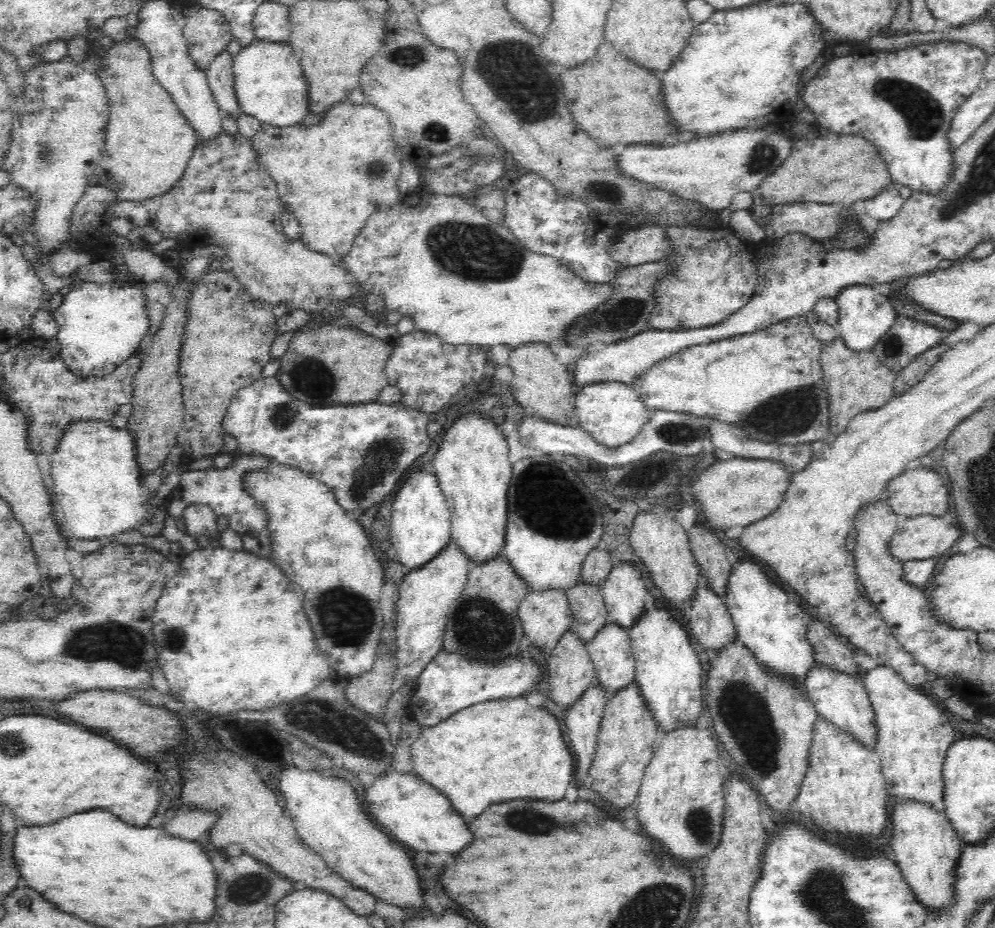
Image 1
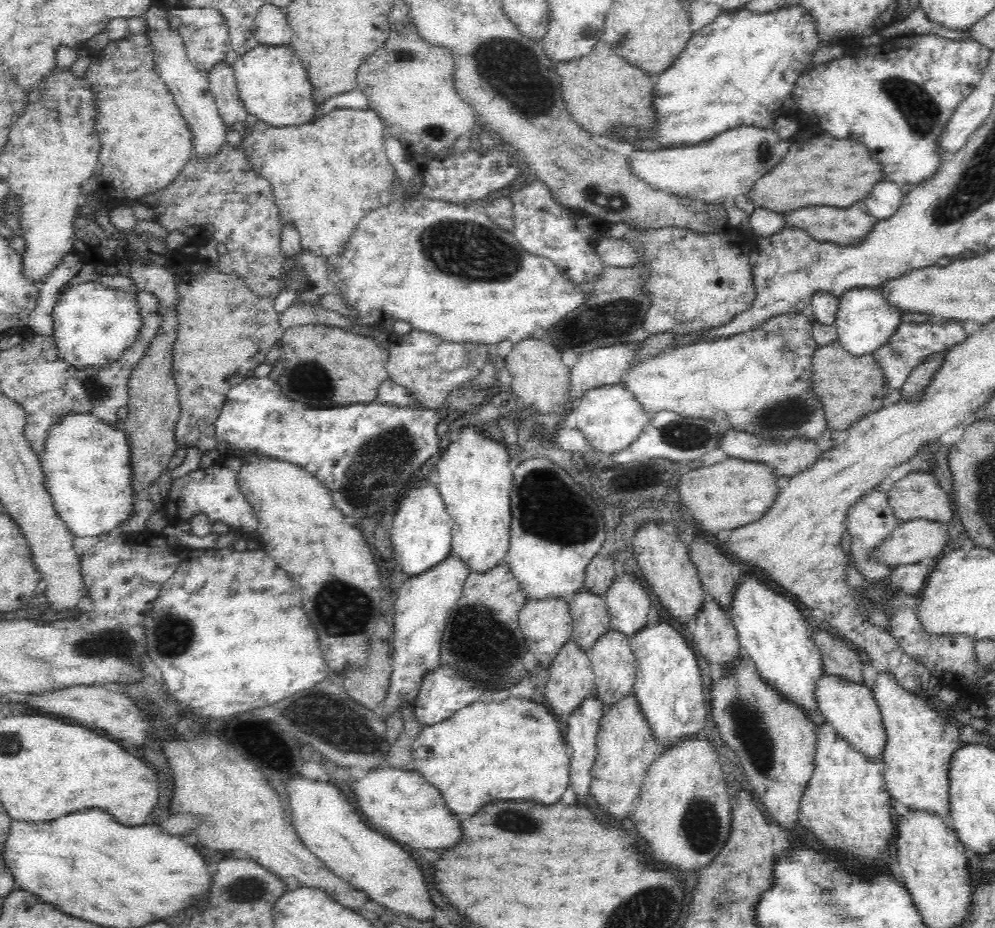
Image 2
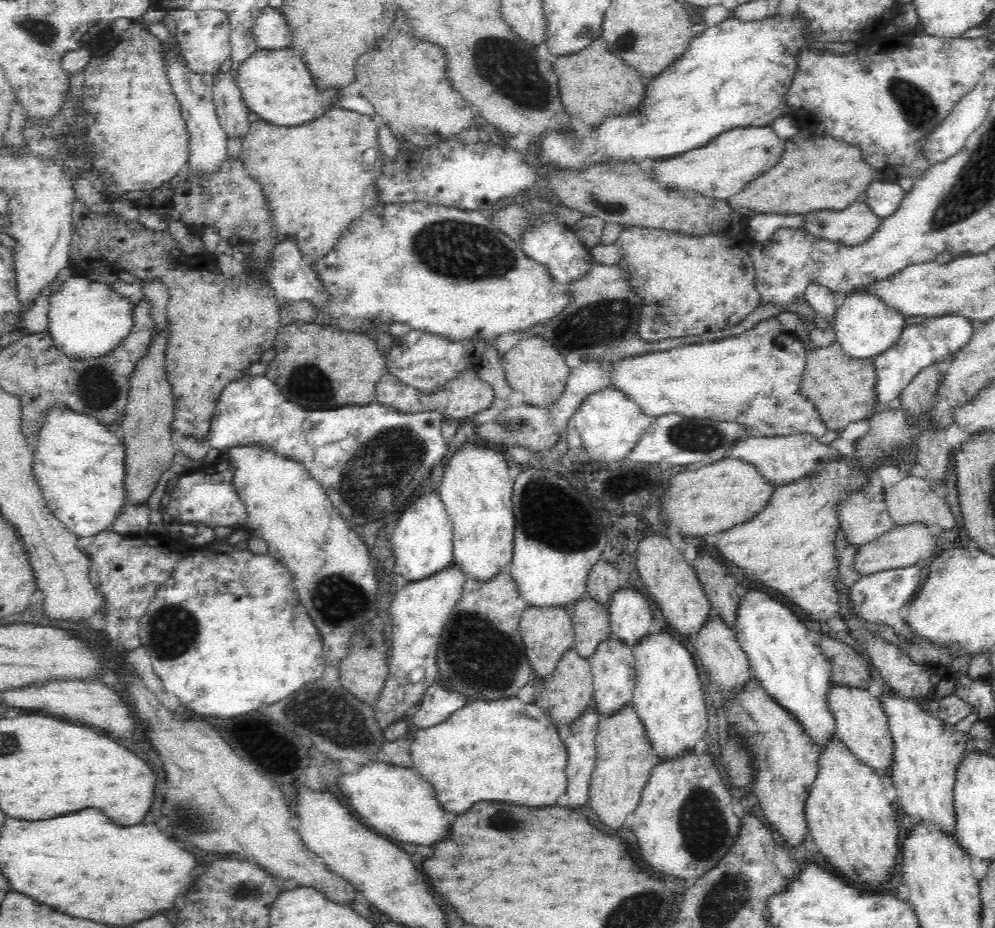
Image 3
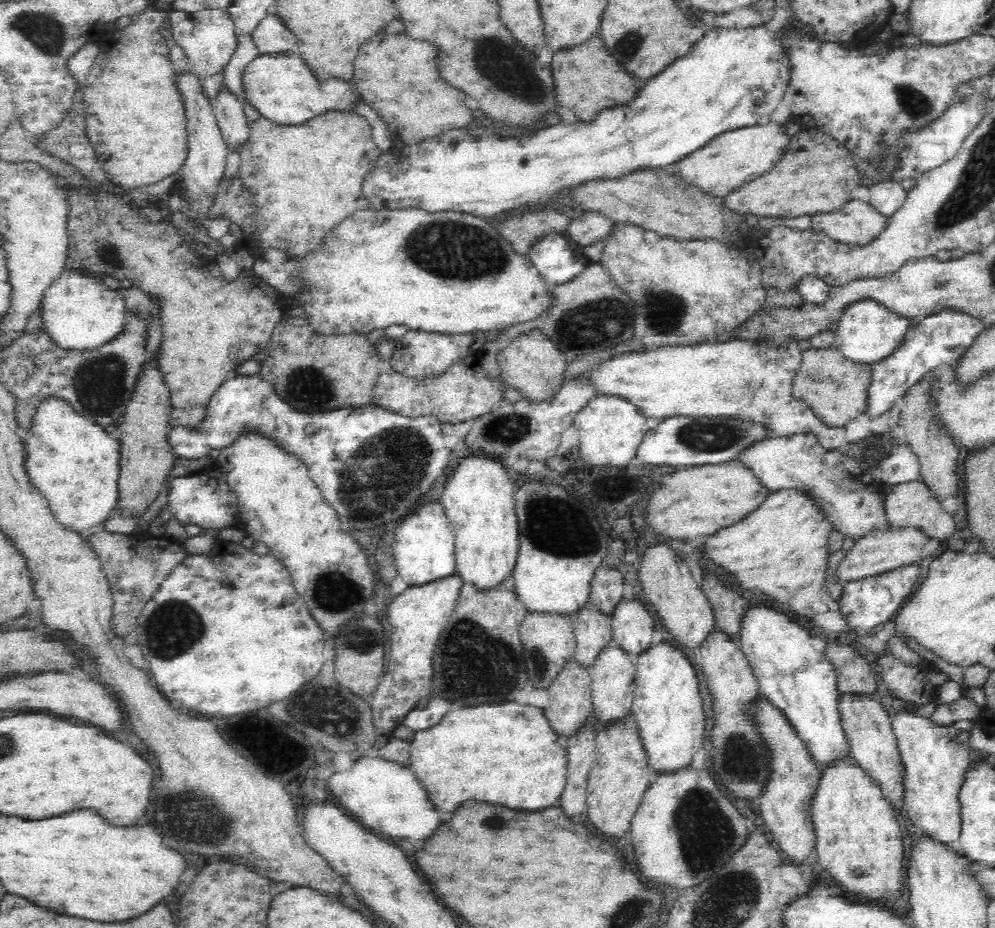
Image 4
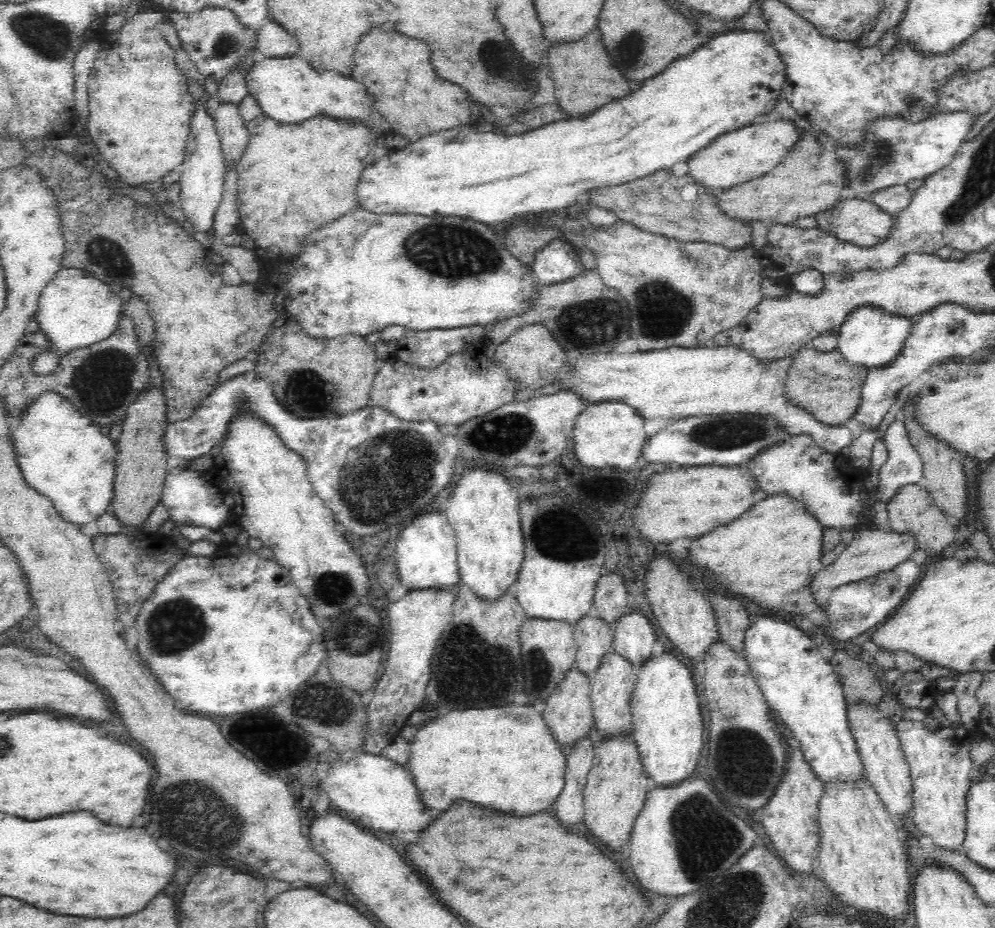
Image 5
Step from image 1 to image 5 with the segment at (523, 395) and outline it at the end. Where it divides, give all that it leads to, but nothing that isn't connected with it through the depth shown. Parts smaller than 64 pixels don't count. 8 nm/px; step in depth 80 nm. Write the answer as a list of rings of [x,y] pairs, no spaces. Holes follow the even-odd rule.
[[[540,323],[522,325],[511,332],[502,344],[495,345],[493,360],[502,363],[510,377],[522,381],[523,386],[529,388],[544,388],[546,384],[552,383],[567,364],[564,348],[554,338],[552,331]]]

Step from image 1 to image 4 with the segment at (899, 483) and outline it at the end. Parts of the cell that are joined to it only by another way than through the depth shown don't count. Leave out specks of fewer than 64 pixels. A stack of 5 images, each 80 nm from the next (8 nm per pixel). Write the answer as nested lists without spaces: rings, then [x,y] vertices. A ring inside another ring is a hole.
[[[912,480],[894,486],[885,497],[885,515],[891,528],[916,527],[925,534],[927,540],[944,542],[954,534],[955,524],[952,515],[946,512],[936,497],[930,493],[922,480]]]

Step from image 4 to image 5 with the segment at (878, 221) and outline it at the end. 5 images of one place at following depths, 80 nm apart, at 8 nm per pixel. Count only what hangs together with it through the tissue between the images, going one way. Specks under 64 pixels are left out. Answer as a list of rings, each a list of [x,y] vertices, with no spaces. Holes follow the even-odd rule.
[[[855,198],[844,199],[840,204],[831,206],[828,210],[819,212],[814,217],[818,228],[834,233],[840,240],[856,244],[860,248],[872,248],[886,242],[890,238],[895,225],[895,216],[881,209],[874,201]]]

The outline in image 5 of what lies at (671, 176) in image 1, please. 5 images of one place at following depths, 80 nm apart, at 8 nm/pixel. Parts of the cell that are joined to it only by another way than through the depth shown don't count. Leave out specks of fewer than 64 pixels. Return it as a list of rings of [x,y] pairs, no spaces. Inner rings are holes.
[[[781,119],[764,124],[745,125],[741,129],[718,136],[706,148],[693,154],[687,161],[687,174],[711,192],[730,188],[772,170],[779,162],[782,162],[800,136],[792,120]]]

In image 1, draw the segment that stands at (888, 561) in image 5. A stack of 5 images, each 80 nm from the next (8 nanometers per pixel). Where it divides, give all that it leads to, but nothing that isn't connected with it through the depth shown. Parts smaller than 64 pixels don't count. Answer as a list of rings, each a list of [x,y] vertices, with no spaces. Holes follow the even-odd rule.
[[[915,516],[897,528],[887,546],[887,554],[904,564],[908,560],[940,557],[958,540],[960,531],[935,516]]]

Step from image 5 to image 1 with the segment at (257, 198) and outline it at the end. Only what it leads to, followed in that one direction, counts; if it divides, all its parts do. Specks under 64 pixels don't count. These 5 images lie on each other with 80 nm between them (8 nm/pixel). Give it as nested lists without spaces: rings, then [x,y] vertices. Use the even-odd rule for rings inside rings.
[[[344,99],[342,102],[334,104],[334,106],[325,113],[324,118],[314,126],[304,126],[304,128],[302,128],[300,125],[294,125],[278,128],[261,123],[258,132],[256,132],[253,137],[248,138],[249,147],[255,152],[255,163],[259,168],[263,168],[263,170],[267,172],[267,175],[275,182],[283,210],[298,220],[299,228],[302,232],[302,244],[307,246],[310,250],[320,252],[330,258],[340,258],[340,256],[344,256],[350,250],[352,241],[354,237],[358,235],[358,232],[360,232],[360,228],[362,228],[362,225],[366,222],[367,216],[370,216],[370,213],[381,210],[382,208],[393,206],[394,203],[401,199],[396,181],[399,179],[401,172],[404,172],[406,169],[400,163],[400,158],[396,157],[396,153],[394,153],[395,146],[398,145],[391,137],[391,125],[389,124],[387,115],[382,116],[382,114],[384,114],[382,110],[378,110],[378,108],[368,102],[362,104],[362,106],[354,106]]]

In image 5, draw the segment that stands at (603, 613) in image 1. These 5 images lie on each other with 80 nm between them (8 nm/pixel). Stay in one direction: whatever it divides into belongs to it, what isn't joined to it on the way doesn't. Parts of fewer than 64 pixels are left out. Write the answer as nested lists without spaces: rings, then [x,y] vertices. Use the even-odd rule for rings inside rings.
[[[594,615],[582,618],[573,629],[577,651],[576,669],[584,676],[591,678],[600,668],[602,658],[614,649],[613,633],[610,627]]]

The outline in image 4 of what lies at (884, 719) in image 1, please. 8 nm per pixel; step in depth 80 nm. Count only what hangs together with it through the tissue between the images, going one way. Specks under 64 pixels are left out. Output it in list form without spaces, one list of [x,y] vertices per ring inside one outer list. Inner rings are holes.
[[[898,709],[891,718],[902,763],[906,767],[904,806],[909,818],[927,836],[950,847],[960,840],[962,815],[958,794],[974,764],[970,757],[970,731],[956,729],[953,725],[934,724],[930,719],[918,717],[915,712],[906,709]]]

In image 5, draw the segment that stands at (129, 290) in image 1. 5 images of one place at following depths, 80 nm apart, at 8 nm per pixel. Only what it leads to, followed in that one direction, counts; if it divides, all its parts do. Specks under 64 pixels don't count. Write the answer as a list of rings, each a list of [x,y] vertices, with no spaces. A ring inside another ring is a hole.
[[[61,268],[55,274],[42,289],[34,315],[39,330],[47,340],[45,347],[31,358],[28,365],[36,376],[52,374],[68,352],[90,346],[110,336],[123,314],[123,301],[101,280],[82,269]]]

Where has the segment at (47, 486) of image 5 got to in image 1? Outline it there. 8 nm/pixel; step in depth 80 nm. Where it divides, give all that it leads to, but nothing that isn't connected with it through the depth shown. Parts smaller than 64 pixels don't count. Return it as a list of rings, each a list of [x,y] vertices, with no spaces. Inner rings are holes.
[[[76,419],[64,428],[62,436],[55,442],[55,449],[46,462],[51,477],[49,488],[74,541],[106,540],[117,533],[138,529],[152,516],[152,508],[147,506],[149,498],[141,496],[142,480],[135,462],[135,441],[125,428],[118,429],[109,422],[96,419]]]

